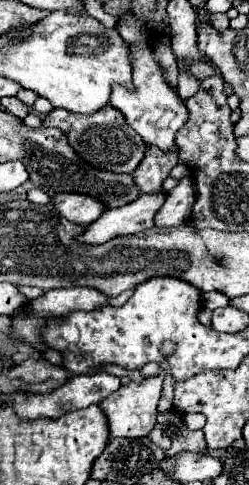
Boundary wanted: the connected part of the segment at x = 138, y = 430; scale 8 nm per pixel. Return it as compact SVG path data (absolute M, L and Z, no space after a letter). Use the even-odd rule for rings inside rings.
M146 378L142 384L128 384L112 392L108 398L102 400L100 408L108 418L108 428L112 438L144 438L156 426L156 404L160 400L162 378Z

